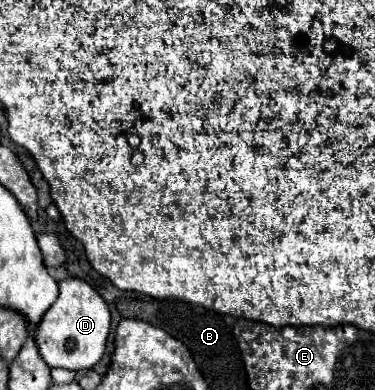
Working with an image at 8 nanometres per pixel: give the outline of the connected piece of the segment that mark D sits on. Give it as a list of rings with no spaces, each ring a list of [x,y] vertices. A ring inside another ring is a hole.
[[[78,277],[62,279],[58,283],[58,289],[60,289],[58,299],[54,301],[54,305],[48,307],[48,311],[36,325],[34,341],[38,345],[40,357],[48,367],[62,367],[70,371],[92,369],[106,349],[110,311],[104,299],[86,281]]]

